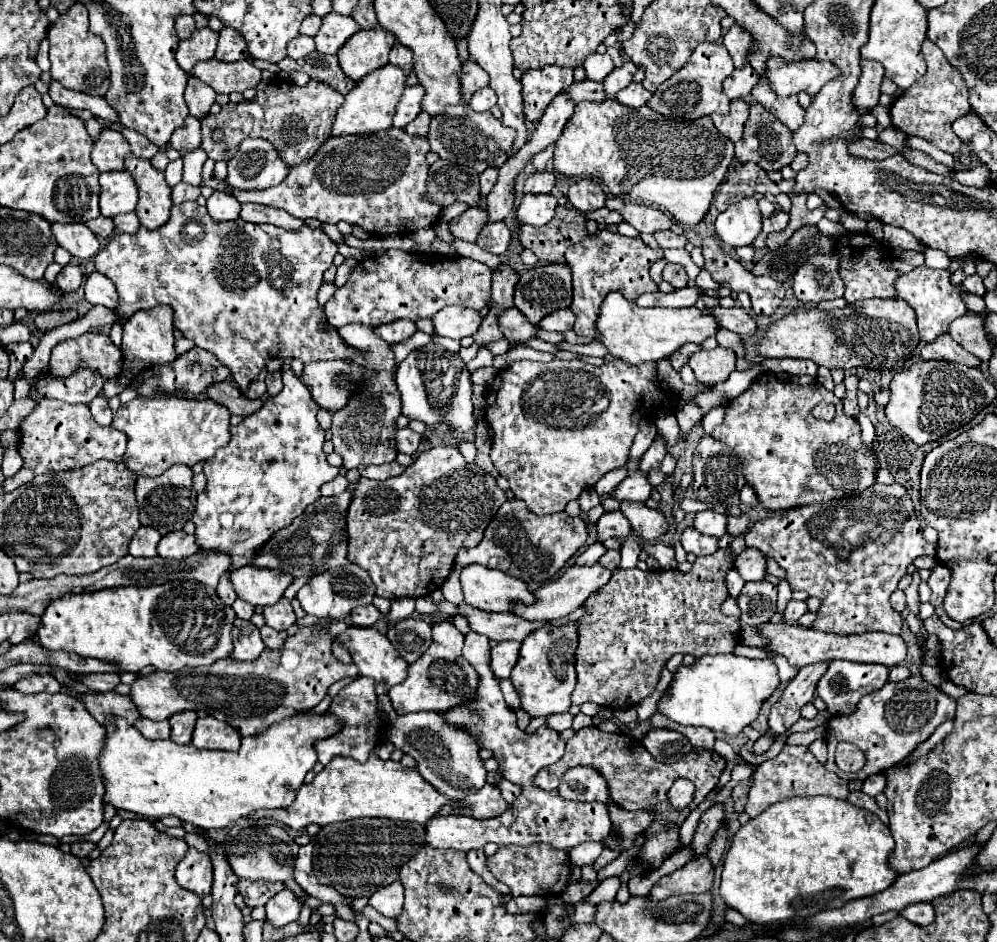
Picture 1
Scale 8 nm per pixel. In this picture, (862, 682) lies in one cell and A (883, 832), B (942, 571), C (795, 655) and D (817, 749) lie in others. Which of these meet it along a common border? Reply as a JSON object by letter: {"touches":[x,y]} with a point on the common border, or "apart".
{"A":"apart","B":"apart","C":{"touches":[859,662]},"D":"apart"}

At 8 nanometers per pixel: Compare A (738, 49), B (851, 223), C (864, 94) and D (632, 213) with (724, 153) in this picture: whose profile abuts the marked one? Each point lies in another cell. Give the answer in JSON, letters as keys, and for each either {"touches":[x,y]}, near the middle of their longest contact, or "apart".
{"A":"apart","B":"apart","C":"apart","D":{"touches":[645,204]}}

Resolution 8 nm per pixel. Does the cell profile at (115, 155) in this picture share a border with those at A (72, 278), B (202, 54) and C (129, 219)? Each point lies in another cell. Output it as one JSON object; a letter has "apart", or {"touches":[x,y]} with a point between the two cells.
{"A":"apart","B":"apart","C":"apart"}

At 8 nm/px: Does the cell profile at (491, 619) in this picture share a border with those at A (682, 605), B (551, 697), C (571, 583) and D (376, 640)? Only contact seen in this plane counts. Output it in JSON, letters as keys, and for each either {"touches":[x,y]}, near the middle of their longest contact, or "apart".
{"A":{"touches":[583,613]},"B":{"touches":[547,625]},"C":{"touches":[545,620]},"D":"apart"}

